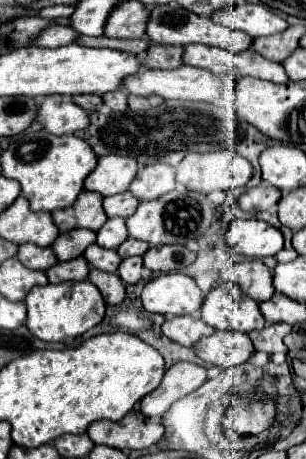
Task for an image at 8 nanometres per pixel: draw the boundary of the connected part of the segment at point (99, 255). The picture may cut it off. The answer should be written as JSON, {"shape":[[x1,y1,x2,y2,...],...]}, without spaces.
{"shape":[[92,243,86,251,84,251,84,257,86,257,86,261,92,265,92,267,96,267,96,269,100,269,100,271,108,271,108,273,116,273,116,269,118,269,118,265,120,265,120,255,114,251,114,249,104,249,104,247,100,247,100,245,96,245,96,243]]}

